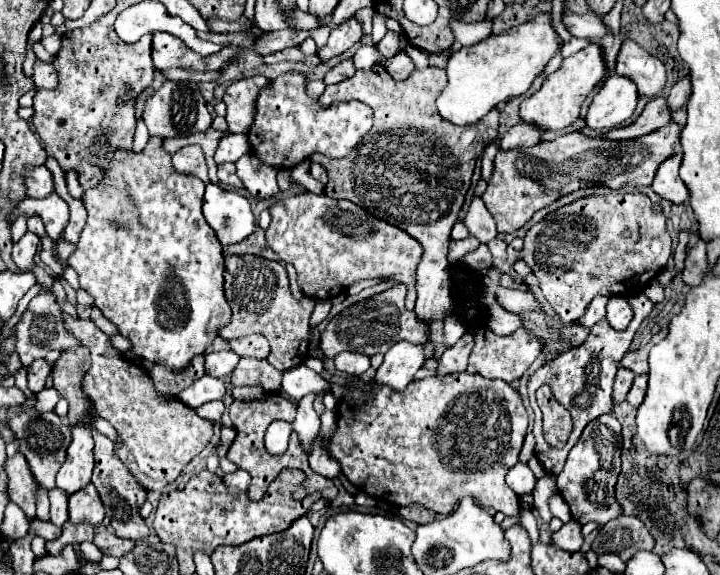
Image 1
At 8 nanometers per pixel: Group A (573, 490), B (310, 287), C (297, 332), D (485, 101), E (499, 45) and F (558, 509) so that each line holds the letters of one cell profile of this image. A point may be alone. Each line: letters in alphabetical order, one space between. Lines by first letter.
A
B
C
D E
F

